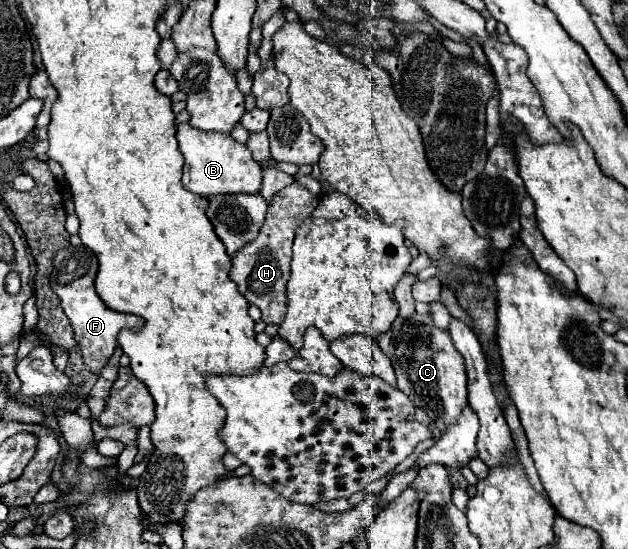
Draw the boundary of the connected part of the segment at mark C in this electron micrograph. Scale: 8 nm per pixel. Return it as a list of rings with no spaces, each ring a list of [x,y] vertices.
[[[429,314],[399,316],[393,326],[377,338],[379,348],[391,360],[399,390],[405,392],[415,406],[421,406],[431,418],[443,418],[443,424],[453,424],[461,410],[467,406],[467,380],[465,380],[465,360],[453,346],[447,330],[435,326]]]

